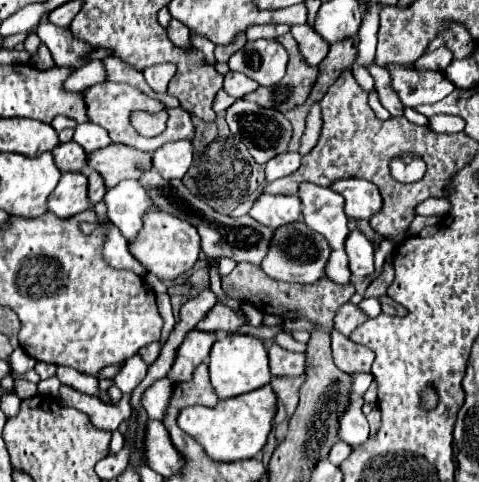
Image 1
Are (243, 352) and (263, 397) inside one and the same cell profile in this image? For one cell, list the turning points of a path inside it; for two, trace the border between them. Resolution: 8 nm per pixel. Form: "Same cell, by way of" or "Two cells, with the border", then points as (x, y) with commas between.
Two cells, with the border (219, 399), (225, 400), (226, 398), (233, 398), (234, 396), (246, 394), (246, 392), (251, 392), (252, 390), (262, 388), (262, 386), (269, 385)

